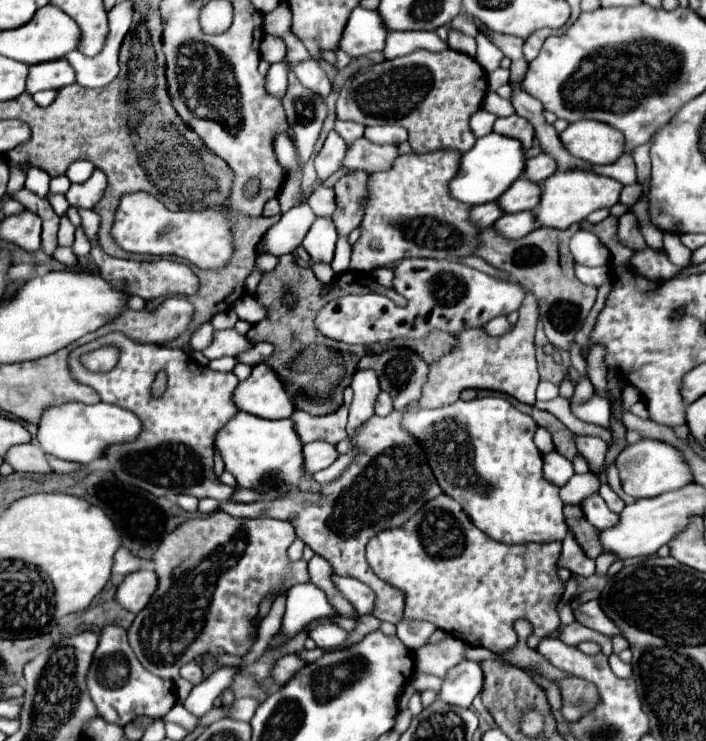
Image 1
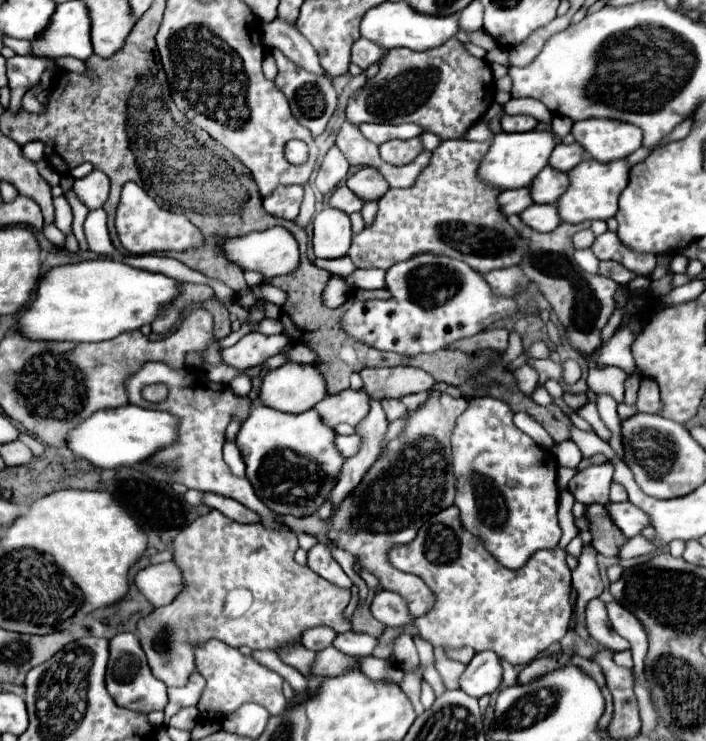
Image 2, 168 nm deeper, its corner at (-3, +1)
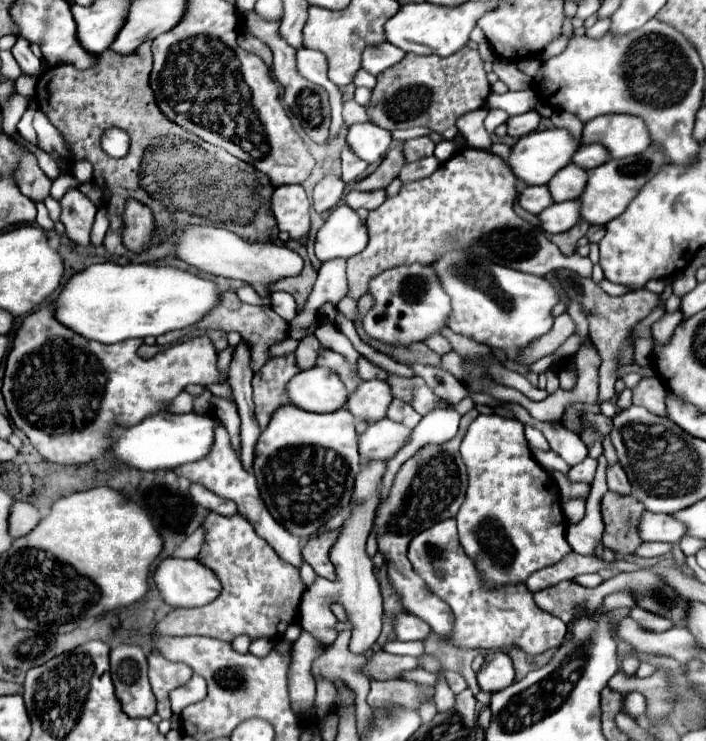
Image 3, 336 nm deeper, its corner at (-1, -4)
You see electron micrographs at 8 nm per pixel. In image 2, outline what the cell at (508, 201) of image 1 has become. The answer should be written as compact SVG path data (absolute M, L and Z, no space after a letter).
M546 166L532 182L530 186L530 196L536 204L554 204L560 194L568 188L568 176L564 172L552 170L550 166Z

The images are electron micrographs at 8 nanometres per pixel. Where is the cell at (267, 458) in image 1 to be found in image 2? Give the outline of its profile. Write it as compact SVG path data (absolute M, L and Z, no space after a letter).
M262 404L254 406L250 416L244 420L238 436L236 446L240 448L242 460L246 464L246 478L252 482L256 496L278 514L292 514L292 516L310 516L316 514L318 506L330 496L332 486L336 484L338 470L344 458L334 450L334 436L336 432L328 428L316 410L308 410L302 414L284 414Z

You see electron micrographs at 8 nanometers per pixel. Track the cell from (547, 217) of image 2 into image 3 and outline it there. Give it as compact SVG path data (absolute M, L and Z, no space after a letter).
M580 199L554 203L540 213L542 229L548 233L564 233L580 221Z

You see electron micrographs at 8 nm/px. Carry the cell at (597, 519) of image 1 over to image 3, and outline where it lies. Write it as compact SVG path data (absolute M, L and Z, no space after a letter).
M646 511L640 519L640 537L644 541L668 541L678 543L686 537L686 527L670 515L658 515Z

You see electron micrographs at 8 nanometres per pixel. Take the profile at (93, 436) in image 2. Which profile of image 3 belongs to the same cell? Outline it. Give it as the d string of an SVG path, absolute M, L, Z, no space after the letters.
M156 413L152 417L146 417L142 423L134 427L116 427L112 431L114 439L112 453L122 463L142 471L174 469L204 459L210 453L210 447L214 443L214 429L218 425L222 425L222 421L212 413L186 413L186 415Z

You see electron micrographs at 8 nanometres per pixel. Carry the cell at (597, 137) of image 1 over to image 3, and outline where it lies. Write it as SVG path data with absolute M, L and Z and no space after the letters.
M600 115L584 125L582 141L602 143L612 159L642 153L650 145L650 131L636 115Z

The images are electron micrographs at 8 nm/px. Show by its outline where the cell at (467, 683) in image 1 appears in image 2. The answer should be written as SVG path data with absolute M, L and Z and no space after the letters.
M478 652L460 676L460 690L472 698L492 694L502 680L500 658L492 652Z

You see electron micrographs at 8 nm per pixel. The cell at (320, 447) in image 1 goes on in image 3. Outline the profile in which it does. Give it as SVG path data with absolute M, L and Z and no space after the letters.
M384 417L382 421L372 423L364 435L360 435L360 457L364 461L390 461L410 441L410 437L412 429Z

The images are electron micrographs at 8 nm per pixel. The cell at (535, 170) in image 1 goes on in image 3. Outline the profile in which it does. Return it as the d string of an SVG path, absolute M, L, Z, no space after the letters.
M592 143L592 145L582 145L578 149L578 153L572 157L572 163L580 165L582 169L594 169L602 163L606 163L610 159L610 155L606 155L606 147L602 147L600 143Z

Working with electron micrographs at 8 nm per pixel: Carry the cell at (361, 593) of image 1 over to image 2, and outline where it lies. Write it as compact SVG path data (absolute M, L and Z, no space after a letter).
M380 590L372 604L370 604L370 612L376 620L380 620L386 626L402 626L402 624L412 624L414 616L408 614L406 610L406 602L388 590Z

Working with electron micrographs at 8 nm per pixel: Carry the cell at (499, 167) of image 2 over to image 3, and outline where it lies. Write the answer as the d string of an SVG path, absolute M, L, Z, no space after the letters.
M546 129L546 131L534 131L526 137L522 137L514 147L510 155L510 167L512 173L526 185L546 185L554 173L558 173L562 167L572 163L572 155L582 145L582 139L576 139L568 129Z

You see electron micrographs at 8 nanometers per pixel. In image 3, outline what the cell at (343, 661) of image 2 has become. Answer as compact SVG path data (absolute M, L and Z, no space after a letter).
M386 651L374 653L372 661L366 663L364 673L374 679L398 679L404 671L414 671L420 667L416 657L400 657Z

